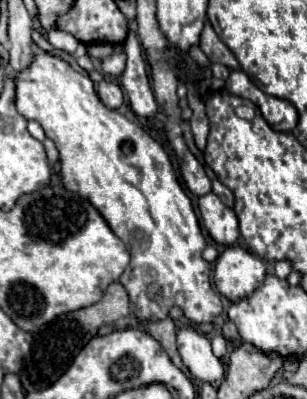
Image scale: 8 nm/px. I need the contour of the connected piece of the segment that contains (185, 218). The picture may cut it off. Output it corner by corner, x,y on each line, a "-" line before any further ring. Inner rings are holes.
34,46
32,66
18,76
16,108
26,120
40,122
46,136
56,142
64,186
86,198
102,214
112,232
126,244
130,252
130,268
126,268
120,282
130,296
136,316
140,320
164,320
168,310
178,306
184,316
196,324
212,322
222,312
222,302
210,284
210,262
202,258
202,250
208,242
200,230
192,200
180,186
166,150
118,110
106,108
96,96
94,84
88,76
76,72
66,60
60,60
38,46
-
126,142
132,144
132,152
128,154
122,152

